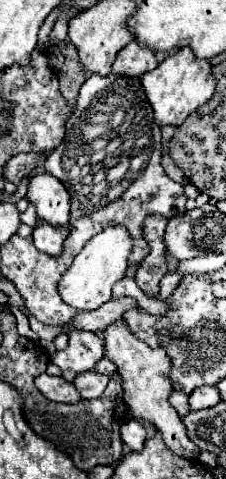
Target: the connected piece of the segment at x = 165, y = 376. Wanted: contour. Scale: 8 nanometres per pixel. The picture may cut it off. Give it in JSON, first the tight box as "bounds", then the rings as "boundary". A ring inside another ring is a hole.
{"bounds":[105,322,199,460],"boundary":[[[115,322],[105,332],[105,356],[115,362],[119,374],[123,376],[123,388],[125,388],[125,402],[131,410],[131,414],[139,420],[151,422],[163,436],[167,448],[181,458],[197,460],[199,448],[191,438],[187,438],[187,428],[183,426],[181,414],[169,404],[169,394],[173,392],[171,386],[171,362],[165,354],[165,350],[151,350],[145,342],[135,338],[125,322]]]}

